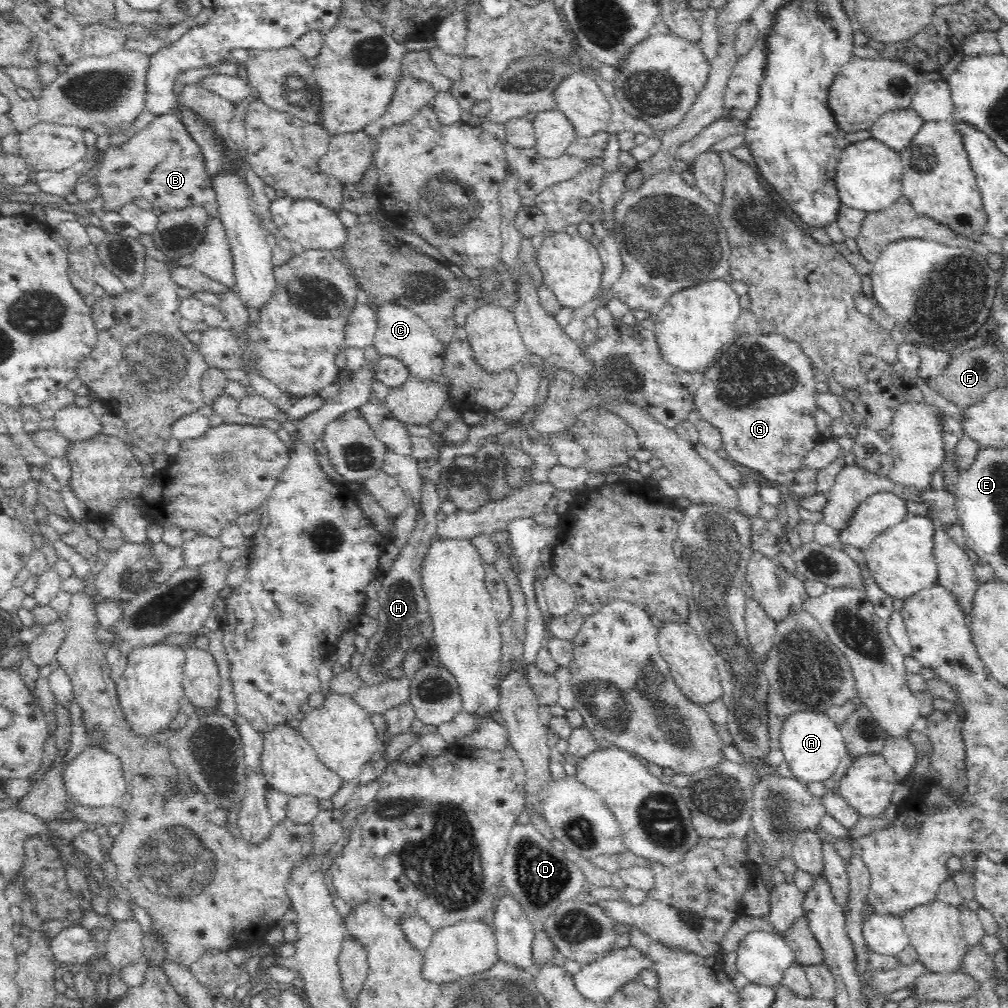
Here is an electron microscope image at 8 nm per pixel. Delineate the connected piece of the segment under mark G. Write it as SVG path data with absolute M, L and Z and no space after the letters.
M758 332L757 334L750 335L744 333L738 337L738 340L735 340L722 352L714 361L714 364L711 364L705 372L705 376L704 384L698 388L699 390L695 395L695 408L697 408L700 413L701 419L714 423L714 426L720 429L722 433L723 450L726 450L728 456L732 458L734 462L746 466L746 468L752 468L752 470L756 470L756 472L760 472L764 482L775 483L782 488L789 488L792 486L795 474L801 468L803 458L821 439L821 434L816 429L816 418L814 417L816 416L816 412L818 412L814 366L807 359L807 356L803 354L801 348L799 348L795 342L792 342L792 340L778 334L762 334Z

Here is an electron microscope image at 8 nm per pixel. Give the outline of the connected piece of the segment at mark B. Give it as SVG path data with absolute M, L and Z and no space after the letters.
M174 111L158 115L144 130L130 134L124 144L118 147L111 145L97 155L99 191L104 200L102 214L118 212L122 206L140 198L162 212L216 201L205 154Z

